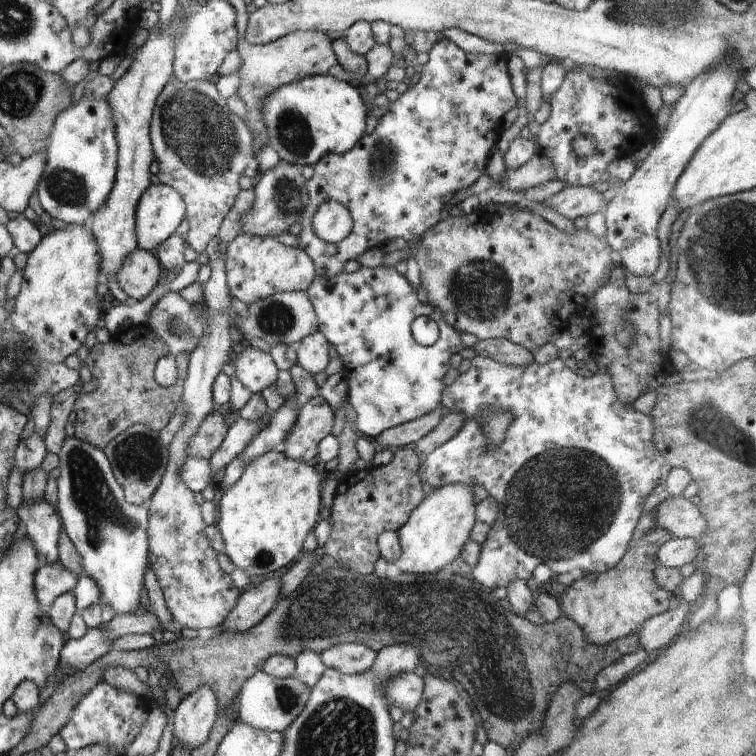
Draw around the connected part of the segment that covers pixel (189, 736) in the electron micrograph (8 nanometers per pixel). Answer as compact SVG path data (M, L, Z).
M202 685L184 697L174 711L174 741L195 749L209 739L217 719L216 695L209 686Z

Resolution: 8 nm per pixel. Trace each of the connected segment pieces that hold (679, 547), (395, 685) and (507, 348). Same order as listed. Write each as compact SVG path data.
M672 537L657 550L658 564L671 569L680 569L692 562L698 554L697 541L690 537Z
M402 673L391 679L385 688L385 697L392 704L398 704L404 711L414 710L420 704L424 681L416 673Z
M506 339L479 340L473 348L477 355L507 365L527 367L535 362L535 357L529 350Z

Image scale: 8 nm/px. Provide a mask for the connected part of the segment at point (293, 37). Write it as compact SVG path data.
M292 31L282 38L263 45L253 45L242 38L239 41L237 49L241 56L241 67L239 68L240 82L236 95L246 104L247 113L244 122L252 133L253 149L256 155L262 146L269 146L269 132L262 116L265 99L270 93L288 83L295 83L306 77L331 75L338 80L354 85L356 88L365 87L371 100L379 94L376 82L372 82L372 80L369 82L367 72L358 76L358 74L352 74L340 66L332 48L332 41L325 32Z

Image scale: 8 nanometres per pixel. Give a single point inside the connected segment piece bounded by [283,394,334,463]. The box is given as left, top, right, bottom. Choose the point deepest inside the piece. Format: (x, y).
(315, 418)

